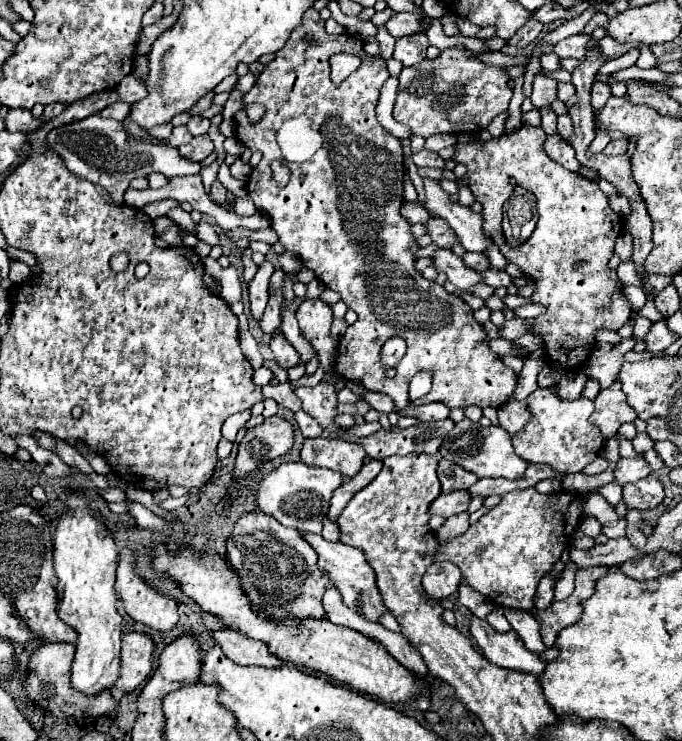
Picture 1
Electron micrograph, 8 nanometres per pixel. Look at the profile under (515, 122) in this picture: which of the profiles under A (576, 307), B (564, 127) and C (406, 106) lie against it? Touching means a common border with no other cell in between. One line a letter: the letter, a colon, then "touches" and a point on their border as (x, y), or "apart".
A: touches (514, 130)
B: apart
C: touches (509, 101)

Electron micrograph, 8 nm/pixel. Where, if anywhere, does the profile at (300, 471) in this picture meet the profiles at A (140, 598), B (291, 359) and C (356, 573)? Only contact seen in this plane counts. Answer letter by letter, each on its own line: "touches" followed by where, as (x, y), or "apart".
A: apart
B: apart
C: touches (312, 532)

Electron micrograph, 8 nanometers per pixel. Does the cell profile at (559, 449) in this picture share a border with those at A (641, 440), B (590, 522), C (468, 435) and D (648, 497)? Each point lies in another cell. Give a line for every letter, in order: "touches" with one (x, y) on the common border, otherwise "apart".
A: apart
B: apart
C: touches (517, 453)
D: apart

